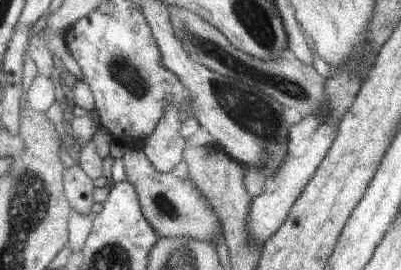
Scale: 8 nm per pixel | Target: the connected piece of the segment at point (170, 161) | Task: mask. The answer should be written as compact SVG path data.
M169 111L147 137L144 152L159 173L171 174L173 167L183 159L187 139L179 133L182 122L178 118L178 111Z

